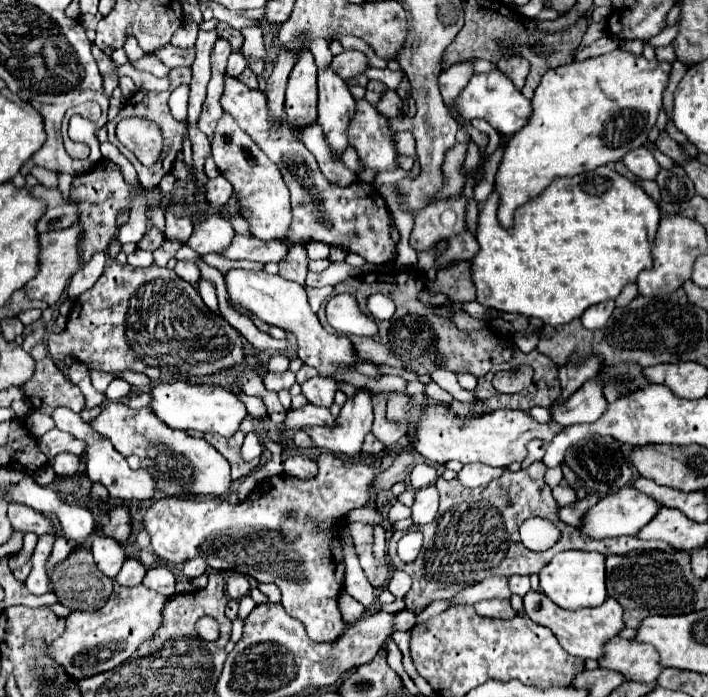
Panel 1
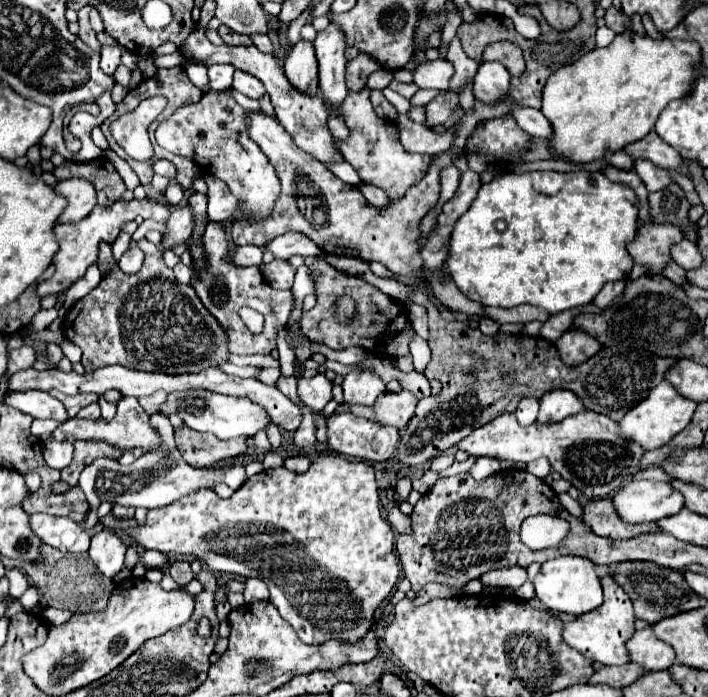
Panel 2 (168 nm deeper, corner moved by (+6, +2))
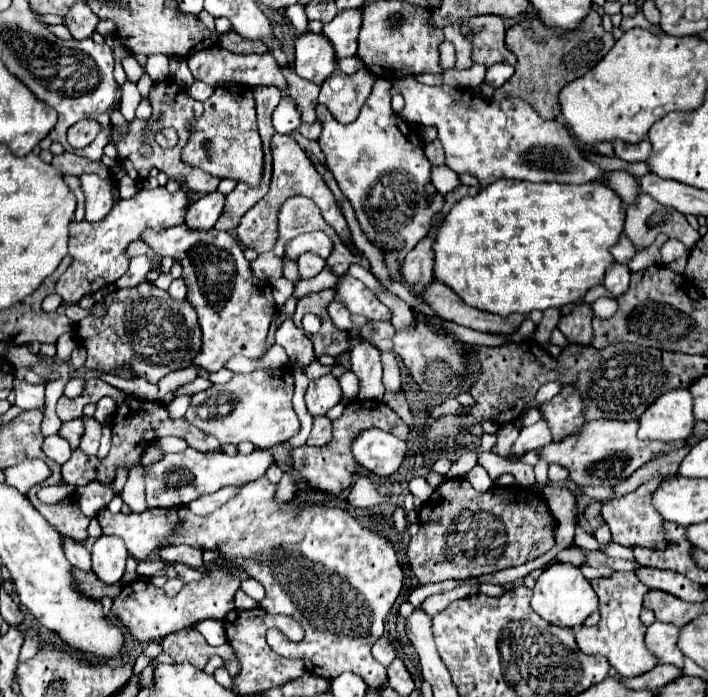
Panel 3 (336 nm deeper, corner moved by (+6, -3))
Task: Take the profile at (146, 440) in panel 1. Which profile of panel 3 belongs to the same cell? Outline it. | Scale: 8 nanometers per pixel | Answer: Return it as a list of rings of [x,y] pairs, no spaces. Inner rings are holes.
[[[82,418],[68,420],[68,422],[64,422],[64,424],[62,424],[62,428],[60,428],[60,436],[62,436],[62,438],[66,438],[66,440],[70,442],[72,450],[76,450],[76,448],[78,448],[82,434],[84,434],[84,422],[82,422]]]

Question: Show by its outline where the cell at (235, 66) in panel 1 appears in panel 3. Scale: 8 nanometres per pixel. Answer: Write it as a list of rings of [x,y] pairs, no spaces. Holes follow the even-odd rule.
[[[194,82],[192,86],[186,88],[186,94],[190,98],[194,98],[194,100],[200,100],[200,102],[208,100],[208,96],[212,96],[212,92],[214,92],[214,88],[208,86],[208,84],[204,84],[204,82]]]

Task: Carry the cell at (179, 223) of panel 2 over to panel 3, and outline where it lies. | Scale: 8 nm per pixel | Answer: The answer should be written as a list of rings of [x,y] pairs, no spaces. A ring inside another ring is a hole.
[[[214,190],[210,194],[204,194],[200,200],[196,200],[190,208],[188,208],[188,216],[186,216],[186,224],[190,228],[214,228],[218,216],[224,210],[224,200],[226,194]]]

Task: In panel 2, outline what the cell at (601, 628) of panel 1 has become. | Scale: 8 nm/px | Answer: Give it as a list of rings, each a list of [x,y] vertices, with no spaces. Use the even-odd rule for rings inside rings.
[[[606,575],[602,577],[602,587],[604,587],[604,603],[598,609],[578,615],[570,623],[564,623],[562,639],[568,647],[580,651],[584,657],[588,657],[592,661],[600,661],[602,665],[624,665],[624,663],[628,663],[628,651],[626,651],[624,643],[634,633],[632,603],[630,603],[628,595],[624,595],[622,587],[612,583],[612,579],[608,579]]]

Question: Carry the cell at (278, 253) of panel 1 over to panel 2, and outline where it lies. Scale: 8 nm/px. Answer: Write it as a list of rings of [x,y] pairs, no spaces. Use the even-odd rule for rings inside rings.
[[[294,231],[272,239],[272,241],[266,243],[262,249],[264,249],[264,251],[270,251],[276,259],[290,259],[292,255],[314,257],[314,255],[322,253],[322,251],[316,247],[316,243],[308,241],[306,235],[300,235],[300,233],[294,233]]]

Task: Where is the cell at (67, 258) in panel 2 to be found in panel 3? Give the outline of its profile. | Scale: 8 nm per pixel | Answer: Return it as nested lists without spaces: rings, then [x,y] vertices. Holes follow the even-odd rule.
[[[158,186],[152,190],[142,188],[138,190],[136,196],[128,200],[120,200],[120,204],[116,204],[112,212],[100,222],[86,222],[86,220],[72,222],[68,254],[72,254],[74,260],[68,266],[68,270],[58,278],[54,292],[62,298],[64,304],[76,304],[86,294],[92,294],[100,290],[102,286],[114,284],[128,270],[130,260],[126,256],[126,248],[130,246],[130,242],[140,240],[146,228],[154,232],[162,232],[182,224],[186,218],[188,206],[190,206],[188,188],[180,188],[174,194],[170,194],[164,186]]]

